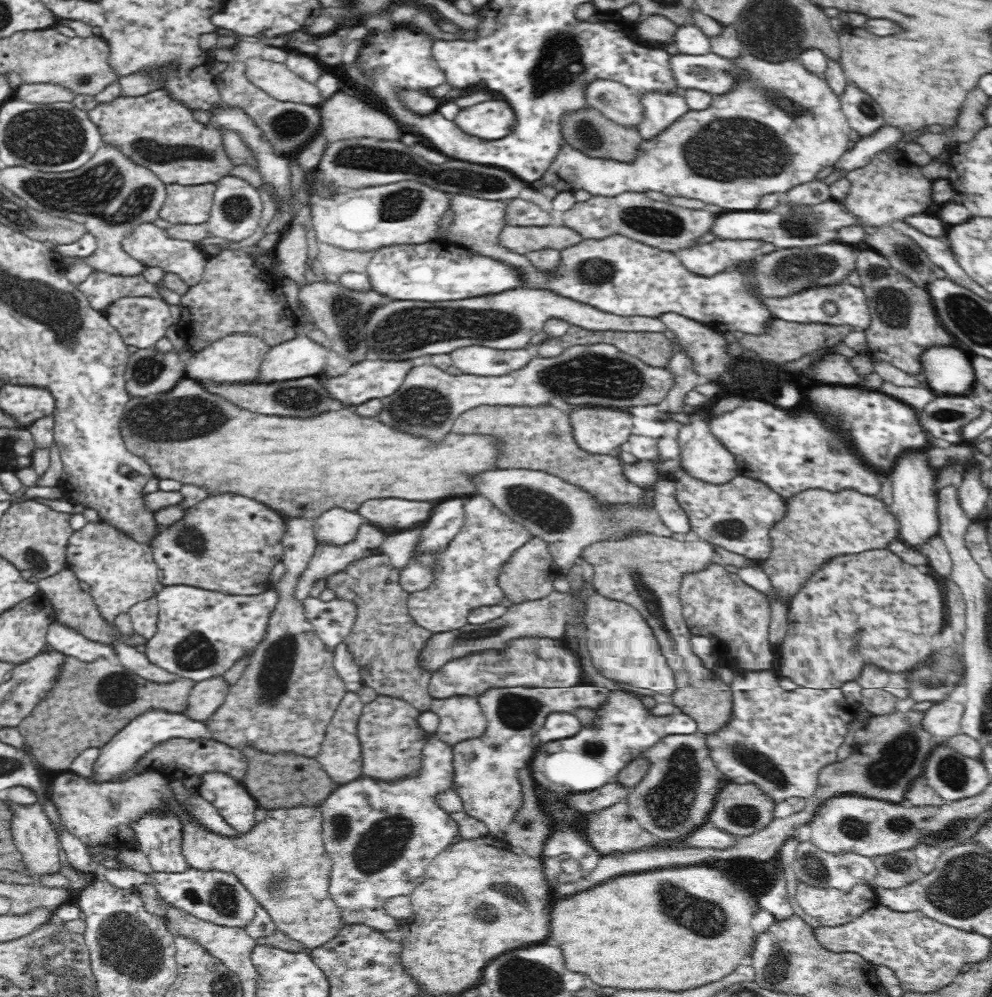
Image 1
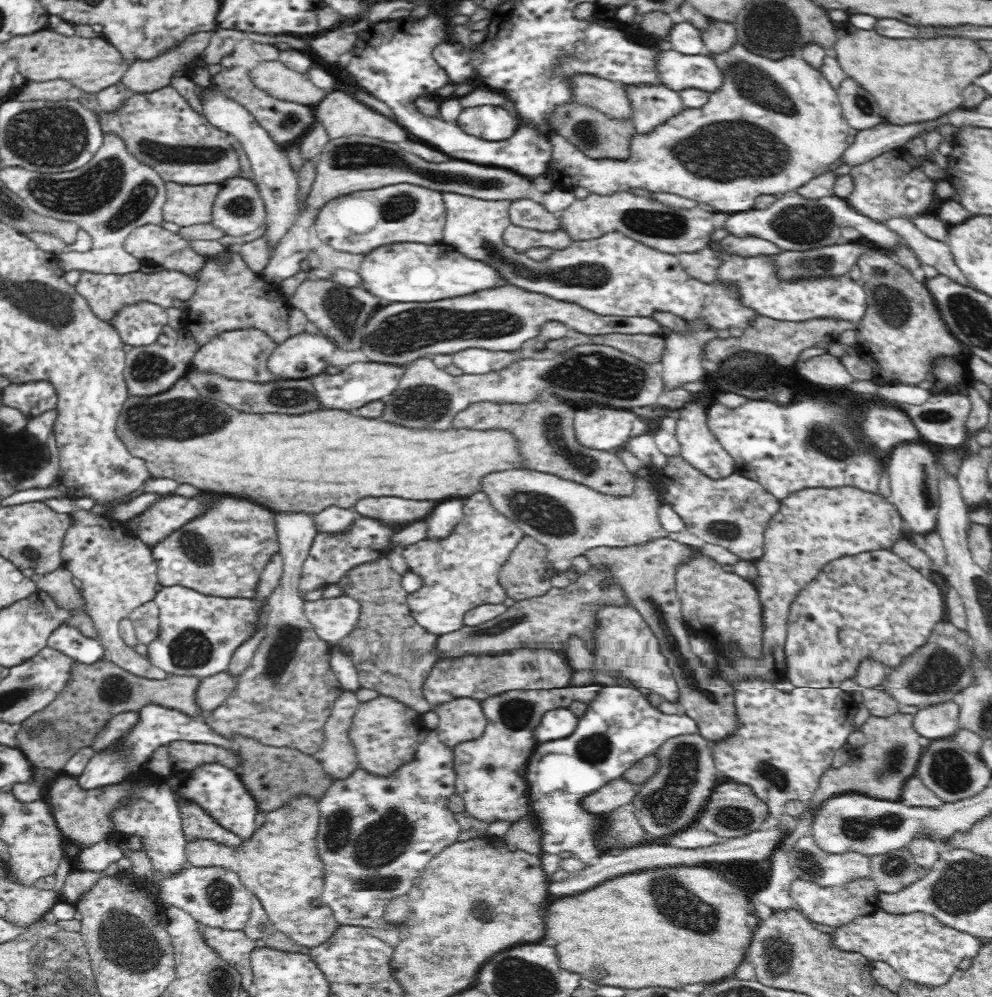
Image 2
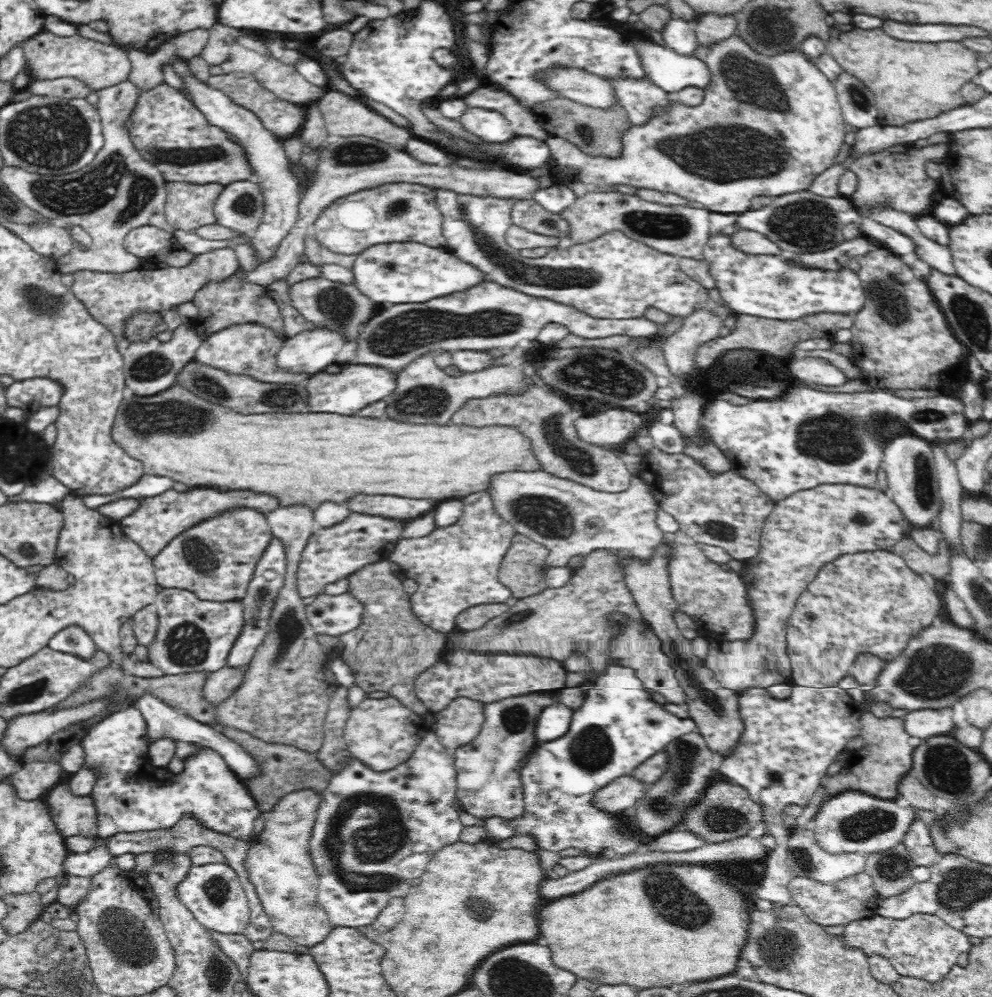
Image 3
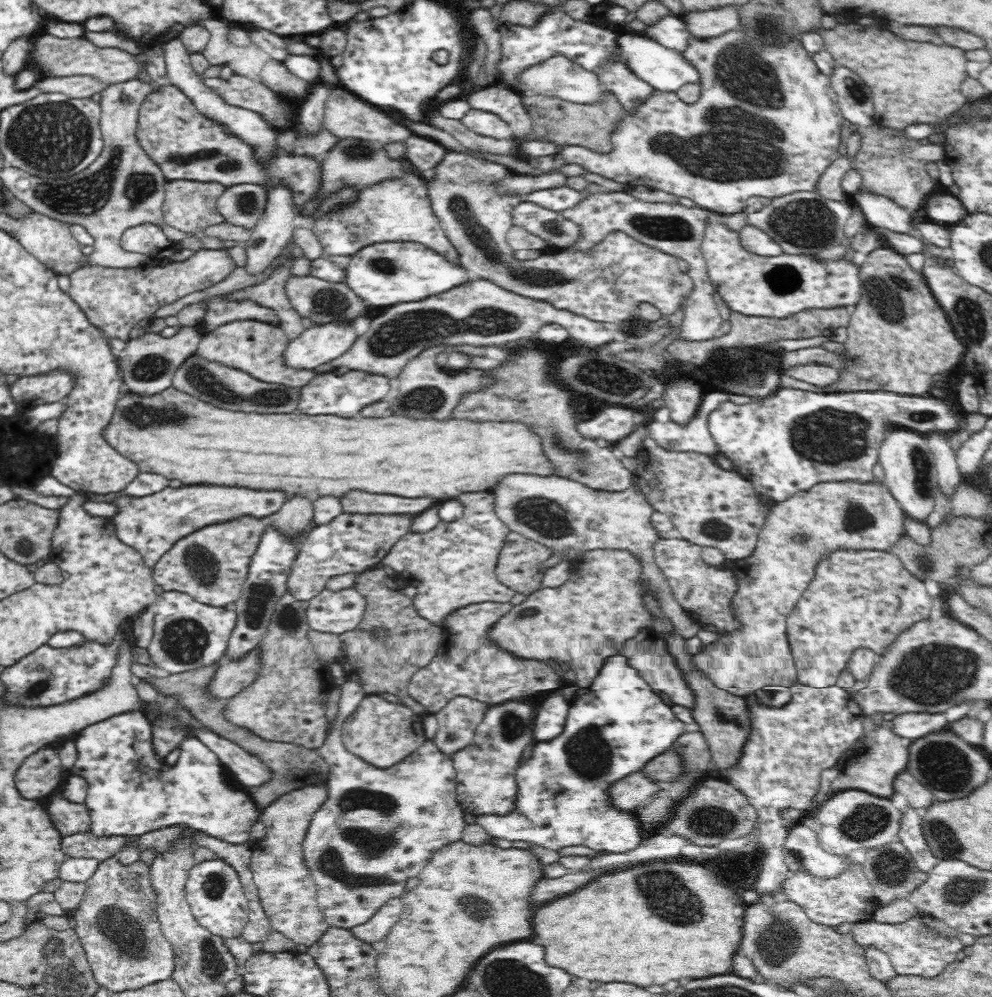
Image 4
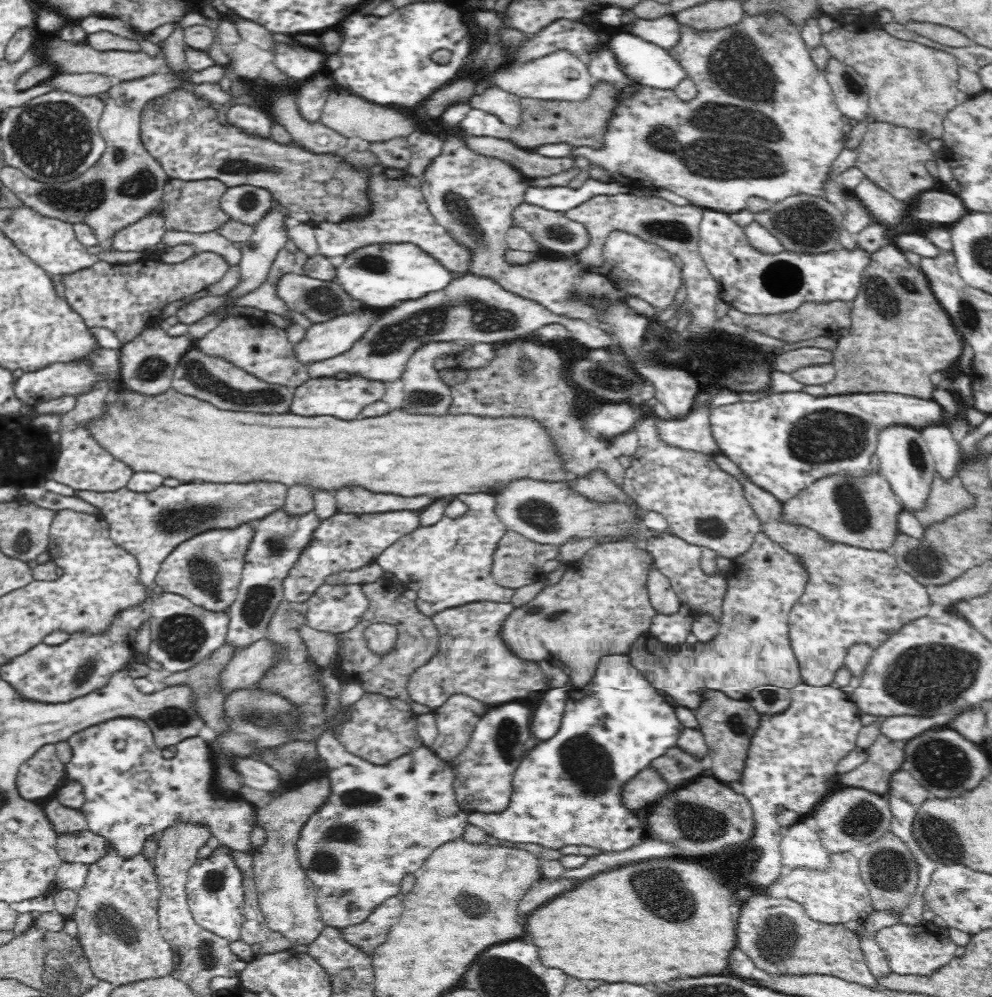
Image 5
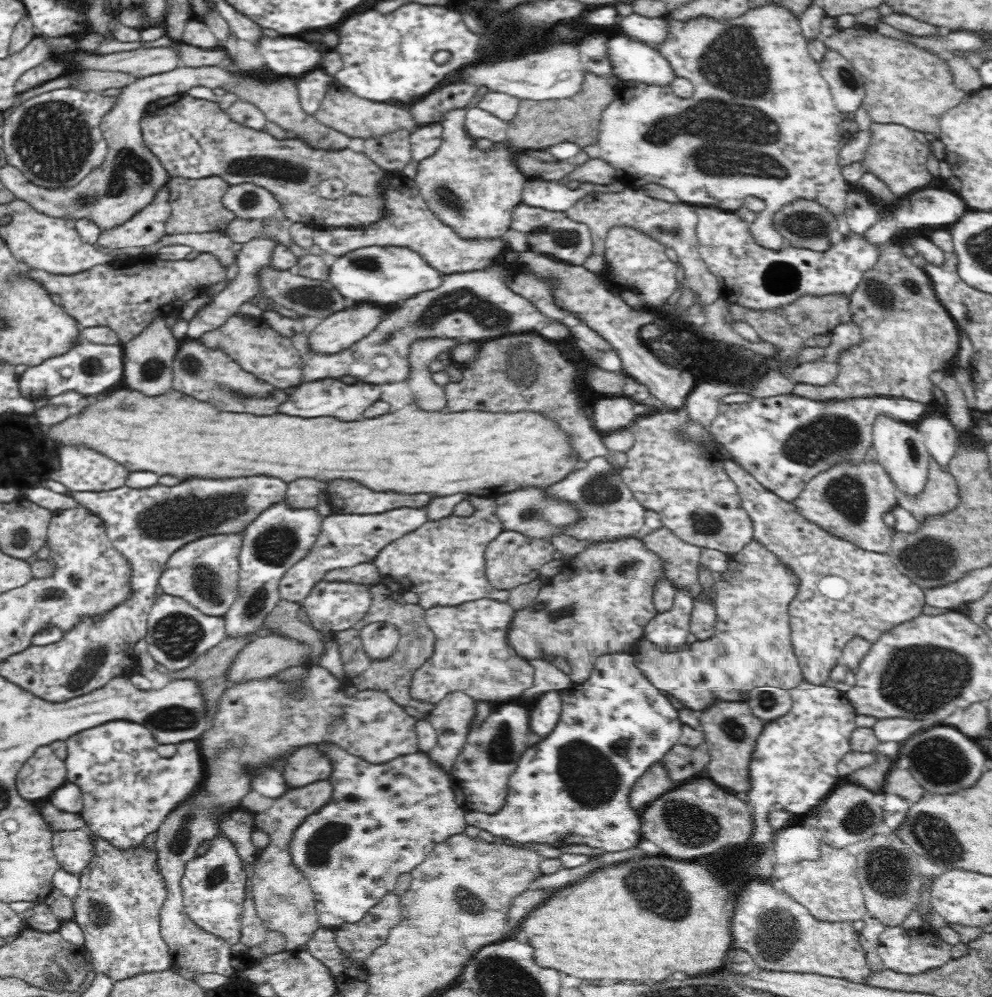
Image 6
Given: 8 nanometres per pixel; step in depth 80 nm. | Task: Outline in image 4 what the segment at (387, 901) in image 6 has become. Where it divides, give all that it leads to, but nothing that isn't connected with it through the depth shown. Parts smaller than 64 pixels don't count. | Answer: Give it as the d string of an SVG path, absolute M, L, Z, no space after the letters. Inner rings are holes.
M401 898L391 899L382 906L374 916L364 924L351 928L351 934L364 943L375 944L384 939L393 926L400 920L404 910L404 902Z

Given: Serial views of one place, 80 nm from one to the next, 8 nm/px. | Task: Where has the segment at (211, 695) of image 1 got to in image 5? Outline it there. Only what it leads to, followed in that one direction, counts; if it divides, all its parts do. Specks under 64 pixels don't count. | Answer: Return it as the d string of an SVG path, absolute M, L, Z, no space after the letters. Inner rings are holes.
M264 638L253 642L245 649L236 650L218 676L218 685L222 693L228 696L236 689L250 688L256 684L276 662L278 649L272 645L272 641Z

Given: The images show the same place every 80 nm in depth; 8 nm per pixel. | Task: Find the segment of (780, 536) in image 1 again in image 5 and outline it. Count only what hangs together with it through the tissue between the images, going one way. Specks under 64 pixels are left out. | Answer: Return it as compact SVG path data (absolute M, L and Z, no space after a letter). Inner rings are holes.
M866 472L866 476L830 475L815 480L814 484L802 490L796 497L782 504L782 519L786 523L804 525L814 529L830 543L844 543L866 550L891 551L892 543L900 532L898 515L903 511L902 503L893 492L886 477L880 472ZM760 531L751 546L742 556L731 559L731 566L725 572L729 587L723 596L720 633L716 637L705 643L698 641L693 647L683 644L671 649L662 642L654 642L649 632L646 632L624 654L629 660L629 666L638 669L655 689L664 690L677 705L692 710L698 708L702 703L702 691L706 688L742 700L747 698L750 691L762 685L778 685L778 688L791 689L801 683L796 655L790 644L789 620L791 608L803 595L809 575L799 556L781 548L765 532Z

